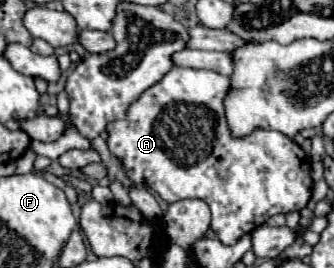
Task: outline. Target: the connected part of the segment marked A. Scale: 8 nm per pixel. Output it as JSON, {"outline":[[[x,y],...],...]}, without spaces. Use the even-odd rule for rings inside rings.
{"outline":[[[173,66],[161,82],[139,96],[123,120],[115,120],[107,126],[107,146],[119,158],[123,172],[135,186],[149,186],[169,204],[183,198],[205,200],[213,214],[211,230],[223,244],[235,244],[243,234],[253,232],[271,216],[305,208],[311,198],[313,178],[311,158],[281,132],[259,130],[243,140],[231,140],[227,122],[223,120],[223,92],[227,92],[227,80],[227,76],[213,70]]]}

